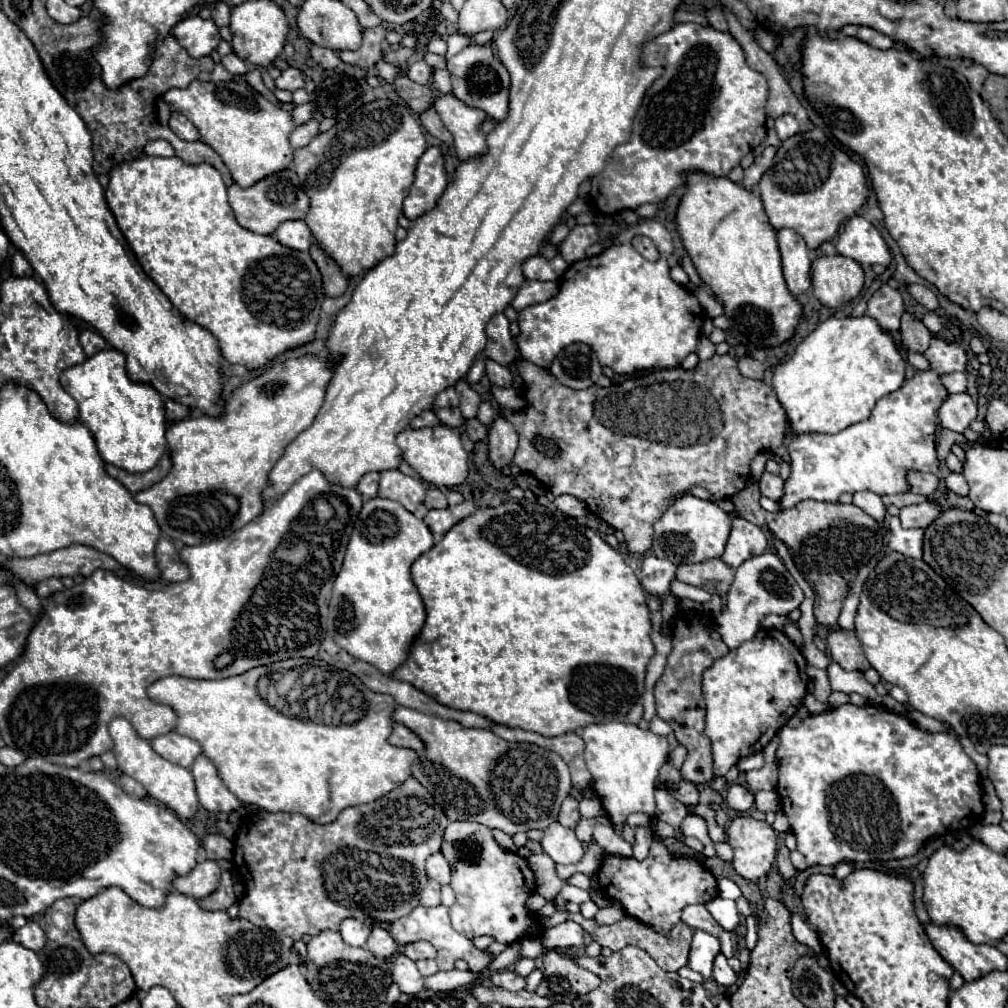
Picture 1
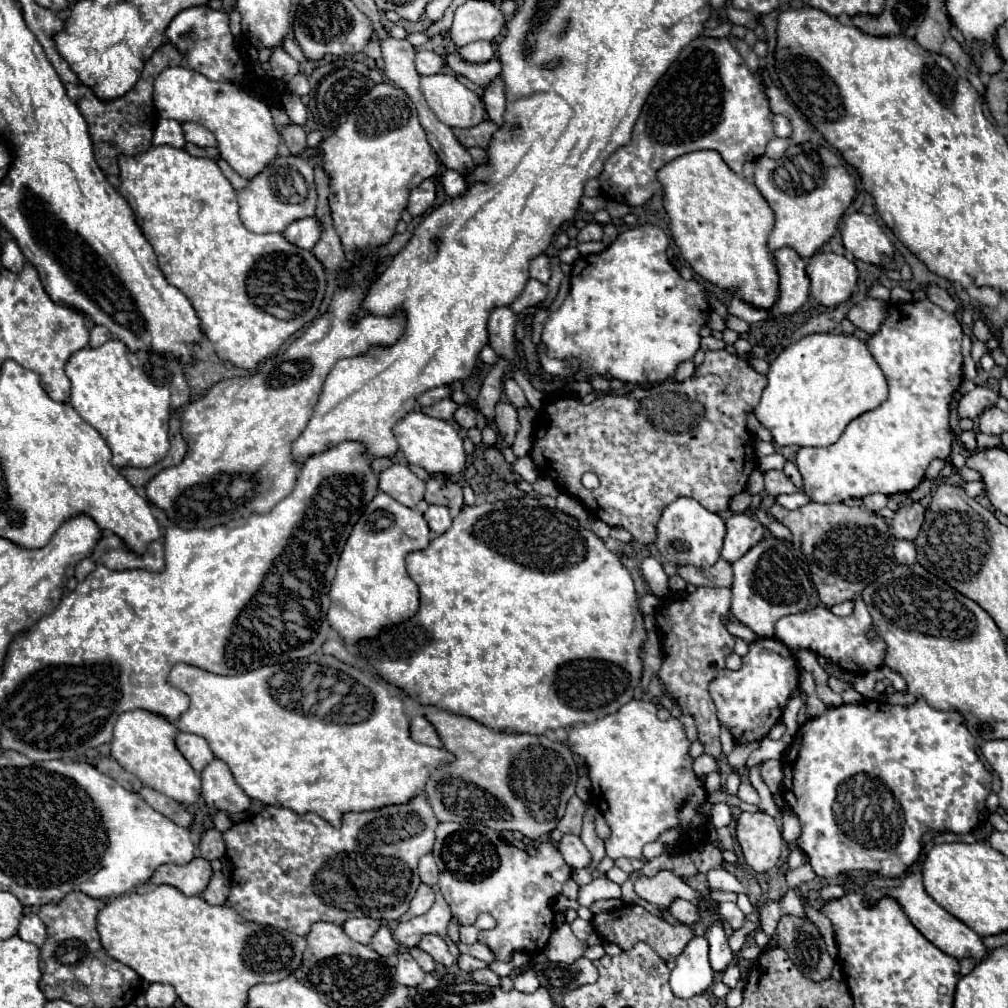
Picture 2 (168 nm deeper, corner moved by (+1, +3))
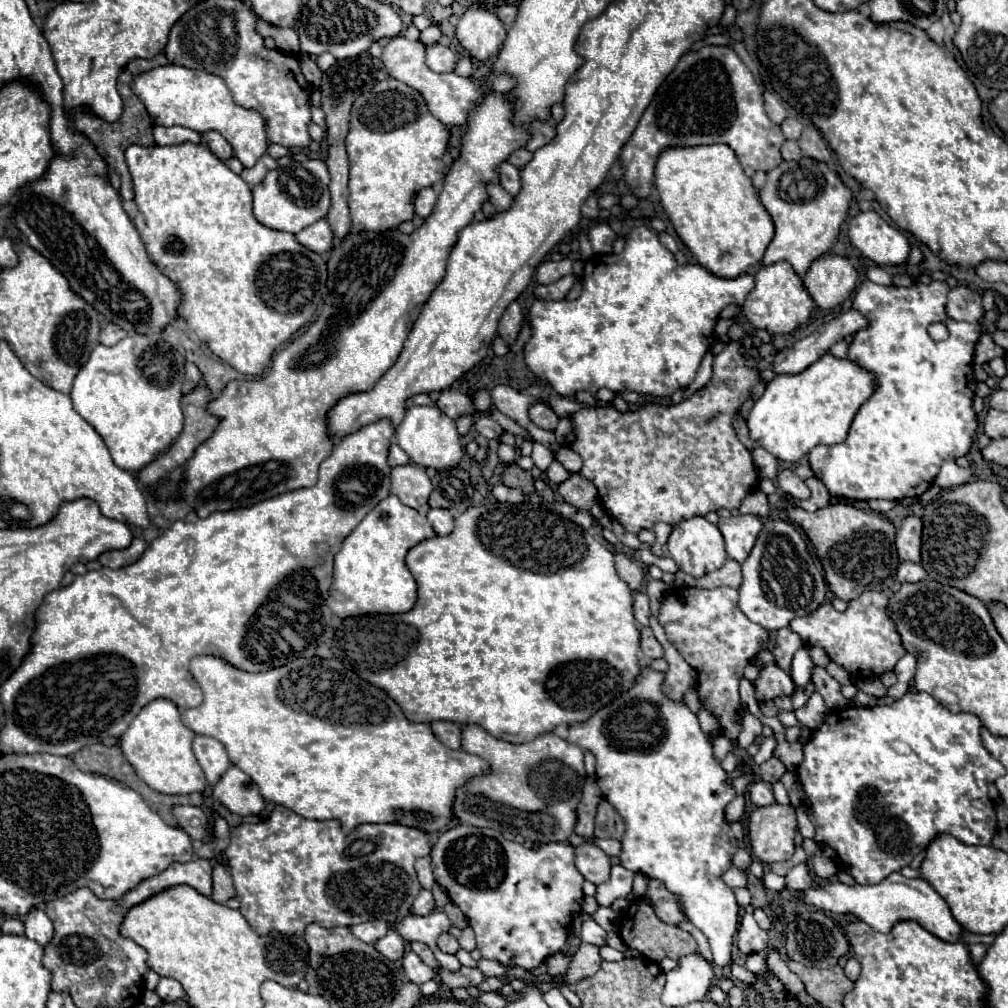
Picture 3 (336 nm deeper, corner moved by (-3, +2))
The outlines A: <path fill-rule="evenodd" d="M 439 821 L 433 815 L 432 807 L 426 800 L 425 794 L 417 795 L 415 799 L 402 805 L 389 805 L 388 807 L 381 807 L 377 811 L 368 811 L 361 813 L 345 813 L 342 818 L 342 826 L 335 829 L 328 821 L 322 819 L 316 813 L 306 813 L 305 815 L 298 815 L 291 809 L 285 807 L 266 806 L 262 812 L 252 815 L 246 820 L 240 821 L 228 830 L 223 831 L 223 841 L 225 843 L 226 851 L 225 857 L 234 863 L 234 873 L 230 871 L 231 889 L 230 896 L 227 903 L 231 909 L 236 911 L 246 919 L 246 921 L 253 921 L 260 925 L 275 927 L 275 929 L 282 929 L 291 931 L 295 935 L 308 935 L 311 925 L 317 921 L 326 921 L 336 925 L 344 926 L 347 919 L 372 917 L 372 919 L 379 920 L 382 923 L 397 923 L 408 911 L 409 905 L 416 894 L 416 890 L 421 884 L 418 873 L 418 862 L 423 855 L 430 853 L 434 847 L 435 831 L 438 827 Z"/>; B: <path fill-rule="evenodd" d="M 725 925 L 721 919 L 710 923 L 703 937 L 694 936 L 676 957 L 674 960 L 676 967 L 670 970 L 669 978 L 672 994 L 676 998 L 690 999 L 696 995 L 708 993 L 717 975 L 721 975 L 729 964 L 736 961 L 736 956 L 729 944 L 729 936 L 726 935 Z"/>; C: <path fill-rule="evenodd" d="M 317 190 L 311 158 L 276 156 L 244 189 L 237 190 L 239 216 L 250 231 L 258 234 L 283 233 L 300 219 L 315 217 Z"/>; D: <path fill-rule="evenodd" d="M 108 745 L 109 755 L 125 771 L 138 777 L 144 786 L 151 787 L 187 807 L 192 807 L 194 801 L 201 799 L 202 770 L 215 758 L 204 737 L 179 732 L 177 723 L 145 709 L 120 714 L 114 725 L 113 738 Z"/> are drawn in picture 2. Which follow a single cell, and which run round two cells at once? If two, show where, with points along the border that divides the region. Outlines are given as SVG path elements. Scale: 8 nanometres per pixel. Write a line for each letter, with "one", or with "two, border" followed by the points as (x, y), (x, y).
A: one
B: two, border (703, 935), (707, 941), (709, 965), (716, 975)
C: one
D: two, border (179, 732), (175, 736), (175, 745), (189, 765), (200, 774)

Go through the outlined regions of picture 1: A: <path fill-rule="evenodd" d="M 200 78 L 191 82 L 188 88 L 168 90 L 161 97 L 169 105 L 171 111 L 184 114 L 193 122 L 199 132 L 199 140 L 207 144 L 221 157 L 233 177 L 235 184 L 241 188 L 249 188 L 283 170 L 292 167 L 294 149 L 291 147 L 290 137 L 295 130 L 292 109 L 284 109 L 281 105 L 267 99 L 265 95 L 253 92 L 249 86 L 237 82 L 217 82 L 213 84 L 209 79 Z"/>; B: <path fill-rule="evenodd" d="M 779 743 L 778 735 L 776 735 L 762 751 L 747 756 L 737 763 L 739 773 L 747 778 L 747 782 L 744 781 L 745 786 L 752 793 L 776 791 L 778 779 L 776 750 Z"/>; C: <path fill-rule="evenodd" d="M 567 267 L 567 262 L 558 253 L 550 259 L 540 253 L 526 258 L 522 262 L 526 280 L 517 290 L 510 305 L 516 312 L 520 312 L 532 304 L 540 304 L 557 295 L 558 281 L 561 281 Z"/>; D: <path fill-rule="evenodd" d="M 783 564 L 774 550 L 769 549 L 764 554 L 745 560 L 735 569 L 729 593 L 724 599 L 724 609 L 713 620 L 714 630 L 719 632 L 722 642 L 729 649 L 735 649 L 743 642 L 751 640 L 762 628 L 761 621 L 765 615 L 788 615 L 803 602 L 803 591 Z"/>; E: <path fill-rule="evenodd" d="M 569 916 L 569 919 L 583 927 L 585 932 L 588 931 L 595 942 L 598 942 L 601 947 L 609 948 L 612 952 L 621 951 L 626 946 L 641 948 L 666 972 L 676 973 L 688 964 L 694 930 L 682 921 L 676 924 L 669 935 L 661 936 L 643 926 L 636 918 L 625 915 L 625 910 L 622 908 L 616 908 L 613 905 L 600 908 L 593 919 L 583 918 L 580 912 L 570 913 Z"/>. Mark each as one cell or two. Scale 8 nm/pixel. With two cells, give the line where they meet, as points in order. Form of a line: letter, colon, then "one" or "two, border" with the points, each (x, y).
A: one
B: two, border (762, 751), (762, 765), (758, 768), (750, 769), (743, 774)
C: two, border (526, 279), (542, 281), (557, 281)
D: one
E: two, border (625, 917), (614, 922), (609, 921), (605, 923), (599, 923), (593, 918)

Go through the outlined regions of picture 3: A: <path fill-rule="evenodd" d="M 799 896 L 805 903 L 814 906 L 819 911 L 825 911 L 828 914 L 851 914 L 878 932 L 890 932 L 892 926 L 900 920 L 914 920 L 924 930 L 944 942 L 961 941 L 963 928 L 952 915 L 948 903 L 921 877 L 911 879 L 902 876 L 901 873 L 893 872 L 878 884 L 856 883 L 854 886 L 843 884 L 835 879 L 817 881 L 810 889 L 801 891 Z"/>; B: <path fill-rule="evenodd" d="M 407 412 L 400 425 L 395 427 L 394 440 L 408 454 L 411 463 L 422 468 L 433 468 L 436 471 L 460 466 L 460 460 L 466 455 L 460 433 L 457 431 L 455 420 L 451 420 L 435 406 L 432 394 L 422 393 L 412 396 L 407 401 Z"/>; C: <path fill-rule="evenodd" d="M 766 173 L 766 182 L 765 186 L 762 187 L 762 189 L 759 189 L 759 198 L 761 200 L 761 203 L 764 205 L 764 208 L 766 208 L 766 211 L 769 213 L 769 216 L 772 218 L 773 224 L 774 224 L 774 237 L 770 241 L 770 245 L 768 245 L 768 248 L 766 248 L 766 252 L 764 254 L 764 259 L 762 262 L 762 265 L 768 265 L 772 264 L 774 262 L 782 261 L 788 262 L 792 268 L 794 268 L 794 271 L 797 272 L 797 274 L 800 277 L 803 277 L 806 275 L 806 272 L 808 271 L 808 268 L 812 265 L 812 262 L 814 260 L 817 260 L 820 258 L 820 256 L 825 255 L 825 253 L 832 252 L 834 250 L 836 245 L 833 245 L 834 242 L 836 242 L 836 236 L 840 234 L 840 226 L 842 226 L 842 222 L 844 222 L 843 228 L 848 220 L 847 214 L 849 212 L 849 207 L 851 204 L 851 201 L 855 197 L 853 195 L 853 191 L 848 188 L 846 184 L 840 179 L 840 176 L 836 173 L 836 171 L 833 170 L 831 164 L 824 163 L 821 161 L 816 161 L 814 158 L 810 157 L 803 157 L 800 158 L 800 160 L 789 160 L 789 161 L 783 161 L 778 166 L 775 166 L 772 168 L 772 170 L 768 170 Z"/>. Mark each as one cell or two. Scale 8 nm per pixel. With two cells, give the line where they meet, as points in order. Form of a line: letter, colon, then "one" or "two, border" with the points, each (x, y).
A: one
B: two, border (434, 405), (418, 404), (407, 407)
C: one

